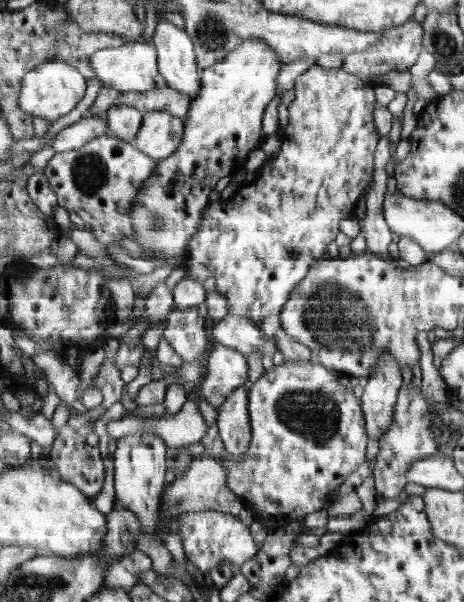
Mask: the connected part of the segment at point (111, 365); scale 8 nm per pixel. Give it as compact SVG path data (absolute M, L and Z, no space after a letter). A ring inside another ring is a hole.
M114 338L114 340L108 342L104 352L106 352L104 364L102 364L100 374L96 376L92 386L102 390L104 402L100 406L110 408L110 406L114 406L116 402L122 400L122 390L126 388L126 382L120 378L120 366L118 366L118 354L122 352L122 344L118 344L116 338Z

